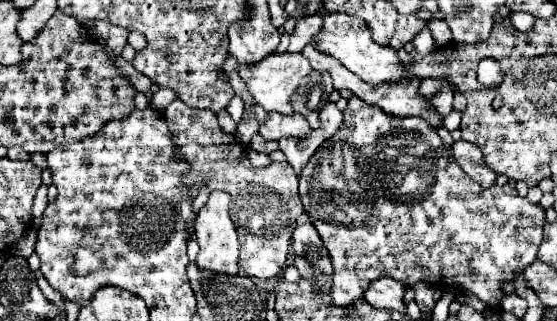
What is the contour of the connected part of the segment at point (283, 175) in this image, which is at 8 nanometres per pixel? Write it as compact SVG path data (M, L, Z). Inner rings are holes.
M174 99L166 111L168 127L178 139L180 155L190 163L192 171L184 177L184 183L192 189L192 197L198 195L202 185L208 189L222 189L232 195L230 217L240 237L240 267L244 275L270 279L278 277L288 261L290 235L296 227L296 219L304 211L298 197L298 175L284 163L270 163L268 167L252 167L246 149L240 147L234 135L226 135L216 121L216 115L208 109L190 109L180 99ZM284 235L284 245L282 245ZM288 237L288 247L286 247Z

